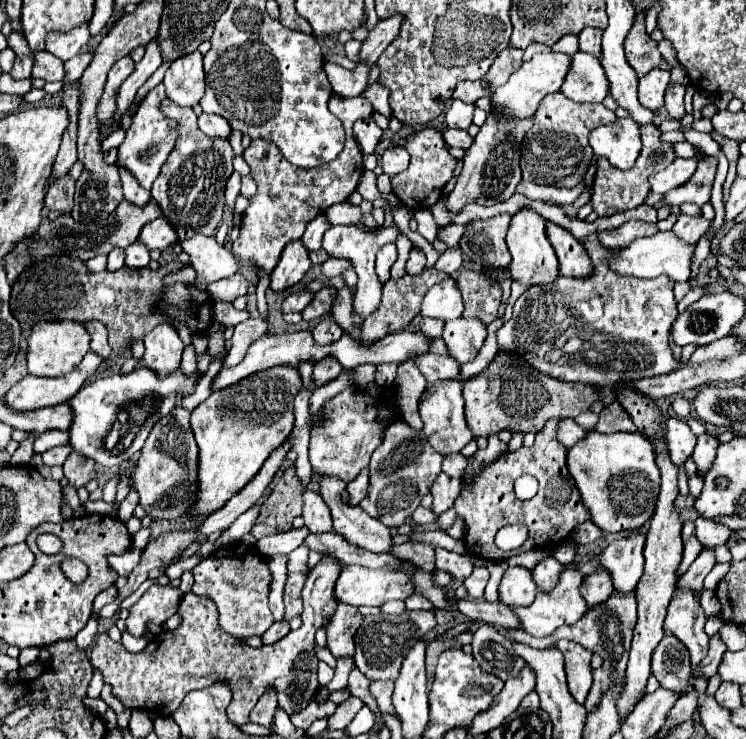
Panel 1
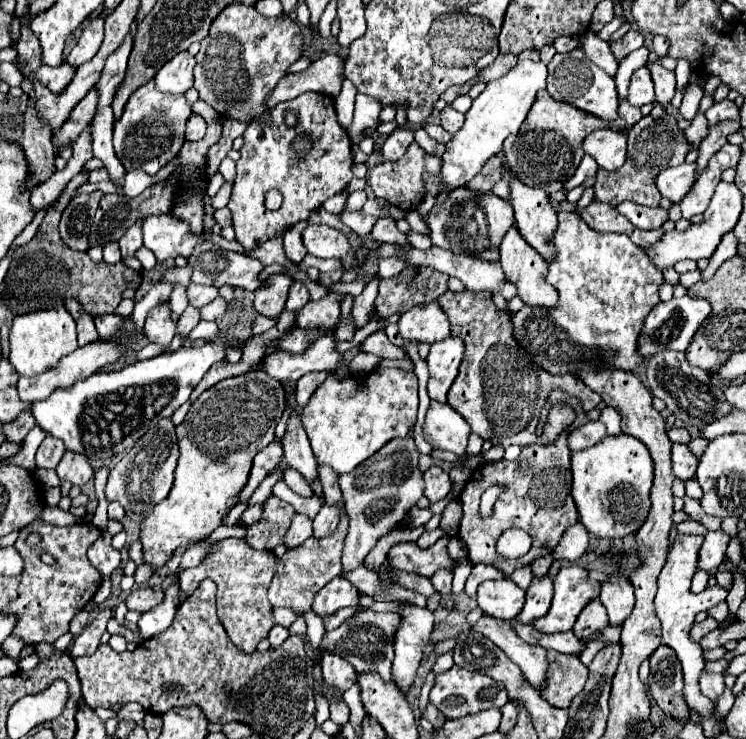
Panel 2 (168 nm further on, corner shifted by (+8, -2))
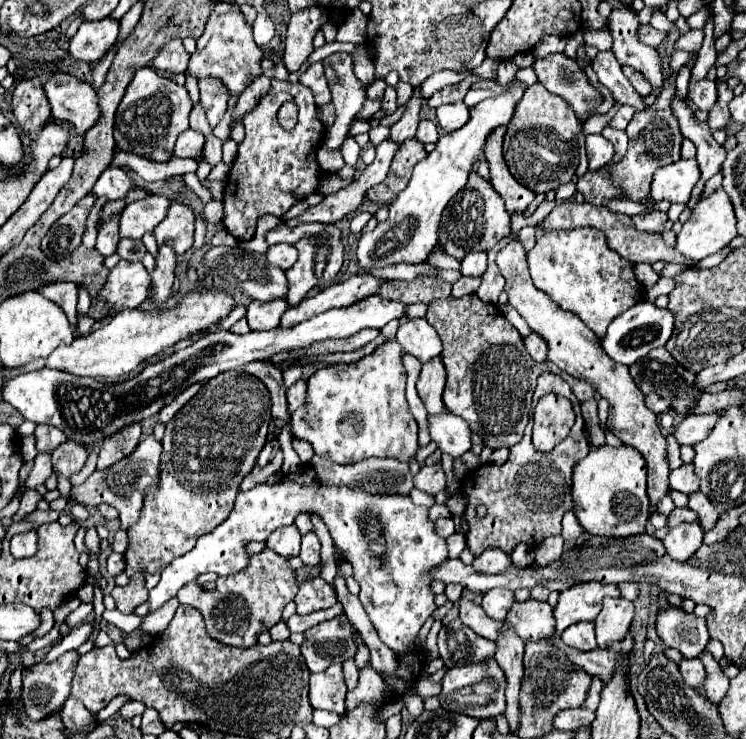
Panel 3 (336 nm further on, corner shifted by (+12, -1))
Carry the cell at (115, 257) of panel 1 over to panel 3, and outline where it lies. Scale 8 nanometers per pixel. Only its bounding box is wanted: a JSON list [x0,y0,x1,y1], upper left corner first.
[96,218,118,256]

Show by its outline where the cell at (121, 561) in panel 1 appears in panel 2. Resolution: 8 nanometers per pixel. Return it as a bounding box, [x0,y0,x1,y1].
[88,531,120,577]

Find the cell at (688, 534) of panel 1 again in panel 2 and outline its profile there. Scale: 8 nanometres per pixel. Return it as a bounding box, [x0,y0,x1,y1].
[654,533,728,719]

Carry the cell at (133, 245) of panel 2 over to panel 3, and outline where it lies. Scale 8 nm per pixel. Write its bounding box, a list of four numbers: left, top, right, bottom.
[120,194,170,240]

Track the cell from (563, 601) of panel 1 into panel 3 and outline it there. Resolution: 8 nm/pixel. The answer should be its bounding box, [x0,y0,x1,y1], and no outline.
[554,582,620,634]

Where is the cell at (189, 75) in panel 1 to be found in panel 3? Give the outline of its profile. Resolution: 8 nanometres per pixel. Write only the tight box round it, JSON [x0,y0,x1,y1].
[154,40,190,74]

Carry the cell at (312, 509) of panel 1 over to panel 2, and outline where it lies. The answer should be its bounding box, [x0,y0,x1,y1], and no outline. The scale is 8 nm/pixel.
[282,515,312,549]

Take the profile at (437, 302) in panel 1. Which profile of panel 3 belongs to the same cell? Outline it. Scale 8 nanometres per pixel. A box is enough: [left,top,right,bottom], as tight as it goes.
[396,318,442,362]

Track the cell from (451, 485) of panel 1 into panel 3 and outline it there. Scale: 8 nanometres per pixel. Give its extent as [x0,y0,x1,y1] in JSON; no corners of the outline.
[414,466,446,496]

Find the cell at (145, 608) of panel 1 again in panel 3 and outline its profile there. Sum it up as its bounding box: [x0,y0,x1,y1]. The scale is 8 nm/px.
[112,370,272,614]

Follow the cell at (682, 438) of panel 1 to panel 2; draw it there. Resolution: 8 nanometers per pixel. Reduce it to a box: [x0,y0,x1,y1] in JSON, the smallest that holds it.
[672,443,698,481]

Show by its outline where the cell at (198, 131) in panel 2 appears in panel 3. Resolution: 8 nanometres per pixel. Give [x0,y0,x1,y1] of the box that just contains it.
[174,130,204,158]

